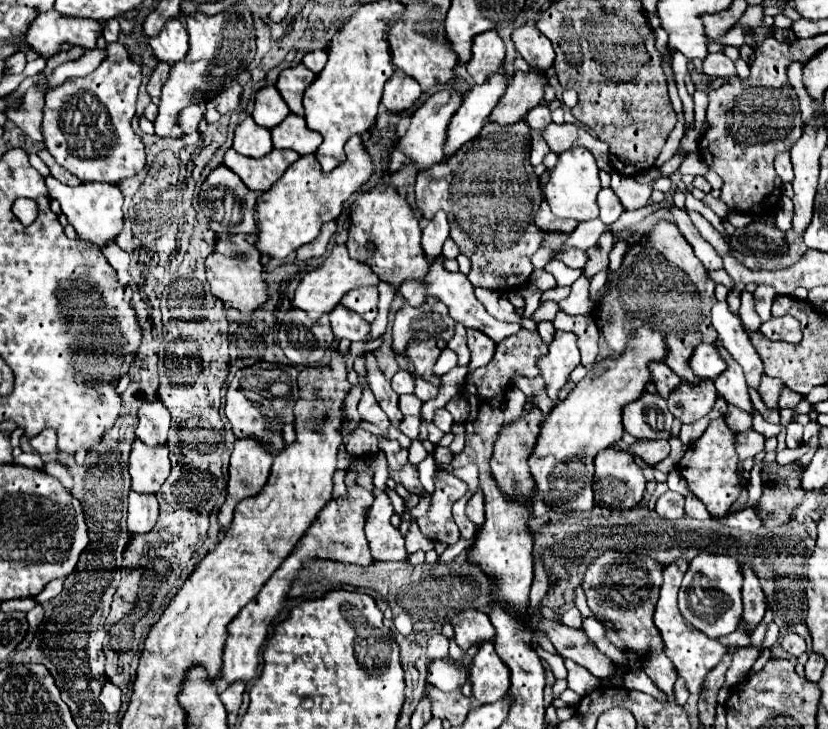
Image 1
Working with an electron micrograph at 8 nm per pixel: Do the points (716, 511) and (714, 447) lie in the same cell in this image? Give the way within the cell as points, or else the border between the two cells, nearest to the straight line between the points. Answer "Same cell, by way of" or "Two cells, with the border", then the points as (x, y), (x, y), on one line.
Same cell, by way of (715, 509)

